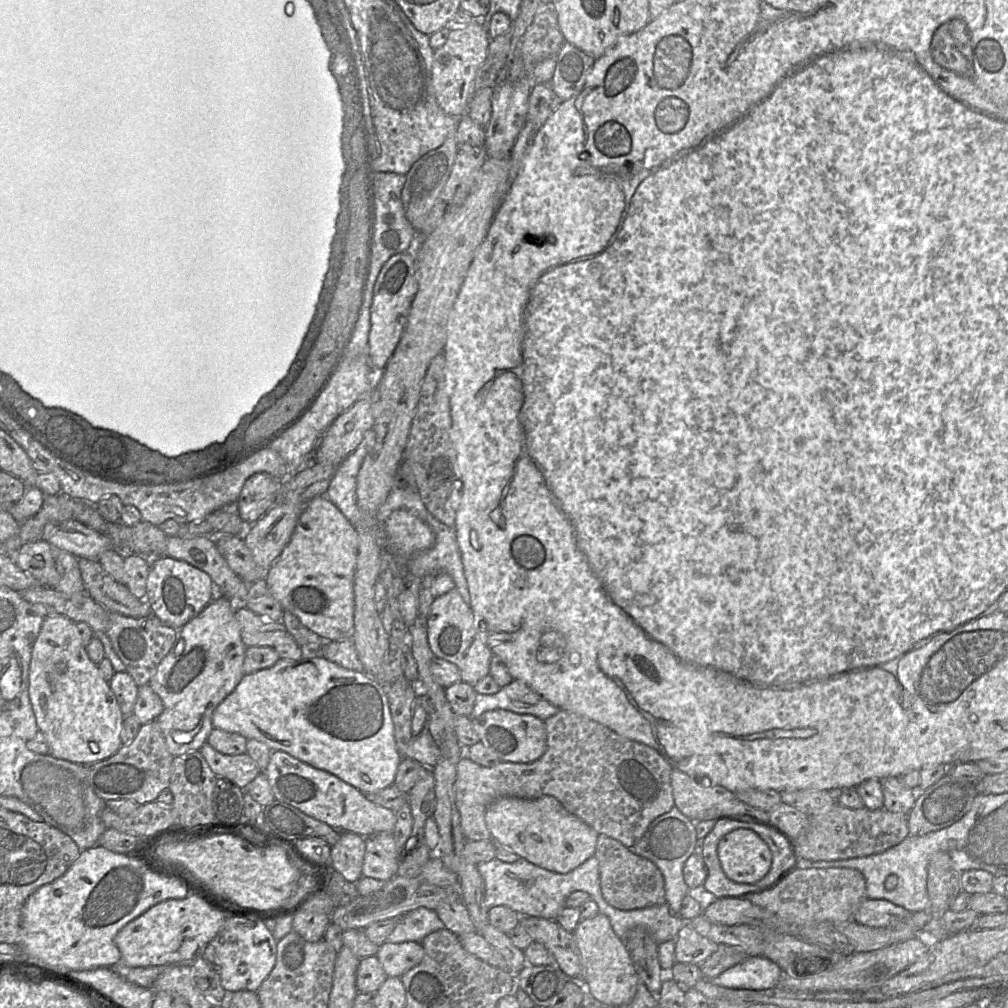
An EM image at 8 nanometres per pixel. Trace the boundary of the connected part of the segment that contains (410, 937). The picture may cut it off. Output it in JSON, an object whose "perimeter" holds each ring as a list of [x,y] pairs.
{"perimeter":[[[419,907],[400,917],[387,942],[421,942],[428,934],[444,928],[444,923],[434,910]]]}

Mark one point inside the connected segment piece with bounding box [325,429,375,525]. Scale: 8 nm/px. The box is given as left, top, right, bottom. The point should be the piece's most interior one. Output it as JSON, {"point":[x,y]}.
{"point":[341,492]}

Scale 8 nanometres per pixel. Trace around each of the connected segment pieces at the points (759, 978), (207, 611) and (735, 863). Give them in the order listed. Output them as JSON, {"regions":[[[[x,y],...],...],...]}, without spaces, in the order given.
{"regions":[[[[749,956],[719,974],[712,982],[726,988],[765,990],[781,983],[781,969],[765,956]]],[[[222,596],[212,600],[208,606],[185,626],[178,630],[174,648],[162,659],[149,685],[161,698],[164,709],[157,717],[169,753],[176,757],[187,752],[200,751],[214,728],[212,715],[215,708],[235,689],[244,676],[243,663],[247,646],[241,638],[236,619],[236,605]]],[[[735,829],[723,836],[717,853],[725,875],[737,883],[755,884],[772,866],[768,844],[750,829]]]]}

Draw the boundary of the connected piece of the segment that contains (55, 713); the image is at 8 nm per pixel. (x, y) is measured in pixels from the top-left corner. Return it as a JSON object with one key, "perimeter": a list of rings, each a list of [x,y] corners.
{"perimeter":[[[48,615],[42,623],[32,648],[29,699],[52,757],[90,765],[121,748],[124,714],[99,666],[89,658],[75,623],[66,616]]]}

